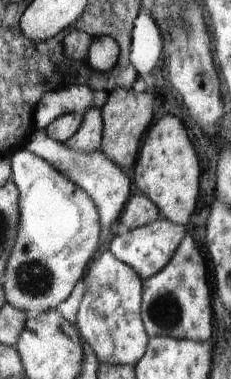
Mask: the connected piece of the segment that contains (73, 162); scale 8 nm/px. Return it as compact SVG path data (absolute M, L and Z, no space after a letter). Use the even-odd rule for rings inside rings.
M34 129L24 148L43 158L89 196L96 207L102 231L106 233L116 221L119 221L129 199L130 181L125 177L125 174L122 174L116 163L106 158L100 150L85 152L68 148L51 138L43 129Z

